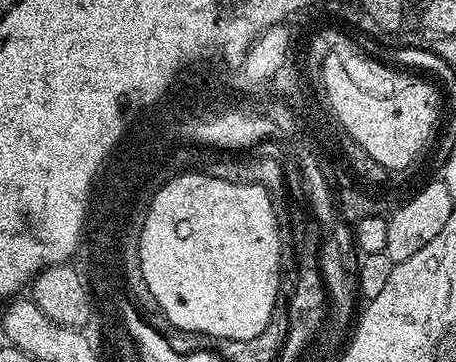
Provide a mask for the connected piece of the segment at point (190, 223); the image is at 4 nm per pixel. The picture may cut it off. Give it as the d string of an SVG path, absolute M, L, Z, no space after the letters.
M197 170L175 173L155 192L148 205L147 215L144 217L144 225L141 229L137 269L143 274L143 283L147 286L152 301L163 310L163 315L172 323L170 325L172 328L212 334L213 337L219 338L257 337L257 333L261 333L261 329L265 329L265 325L269 325L270 315L273 313L279 295L280 268L285 262L283 243L279 240L279 234L281 234L281 228L271 204L271 196L261 185L215 179L213 176L203 175L201 171Z

